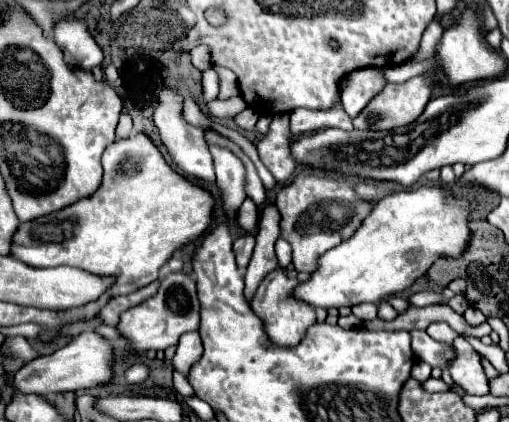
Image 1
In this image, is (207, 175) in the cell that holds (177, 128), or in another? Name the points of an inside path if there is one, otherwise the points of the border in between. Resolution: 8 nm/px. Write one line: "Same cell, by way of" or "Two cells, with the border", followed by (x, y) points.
Same cell, by way of (194, 167)

